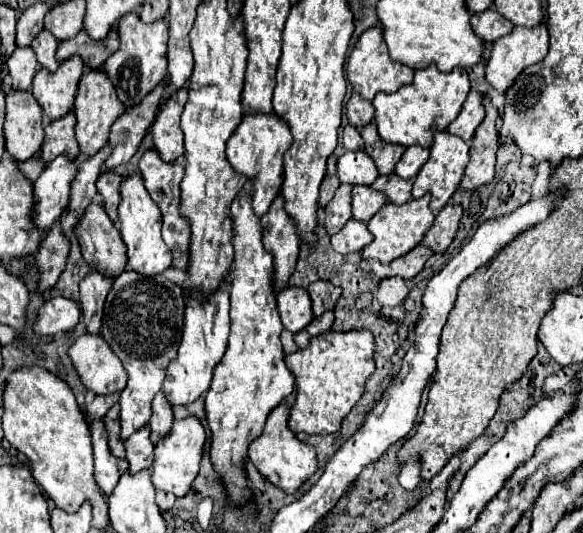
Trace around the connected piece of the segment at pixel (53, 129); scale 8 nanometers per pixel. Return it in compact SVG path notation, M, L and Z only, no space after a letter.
M70 111L66 117L54 123L48 123L44 127L46 137L40 151L40 159L44 163L54 161L58 155L68 155L68 159L76 159L80 155L78 143L74 139L74 125L76 125L76 119L74 119L74 113Z

